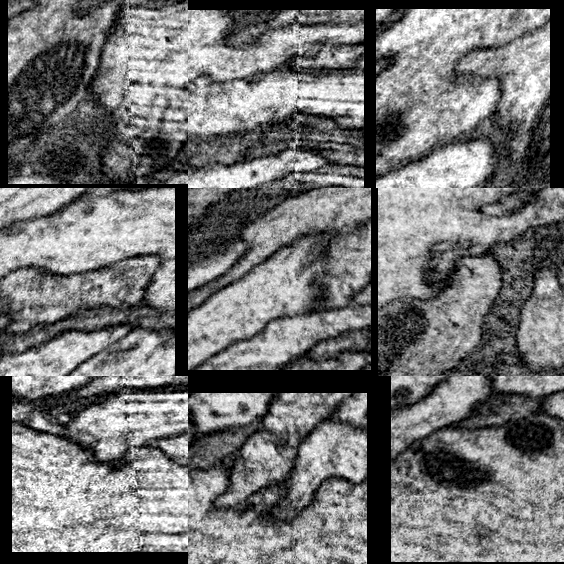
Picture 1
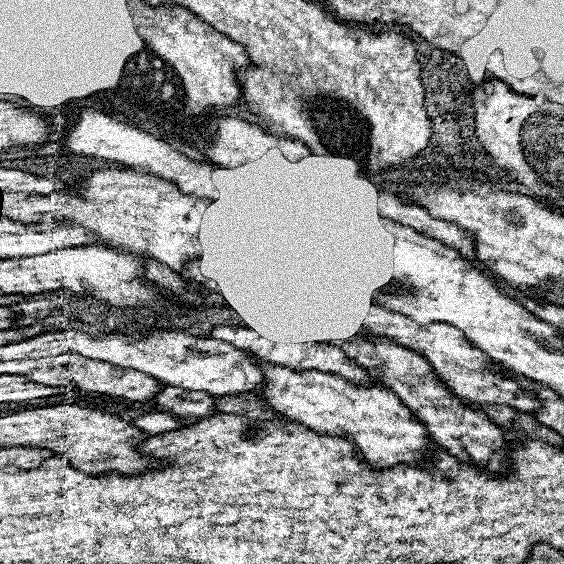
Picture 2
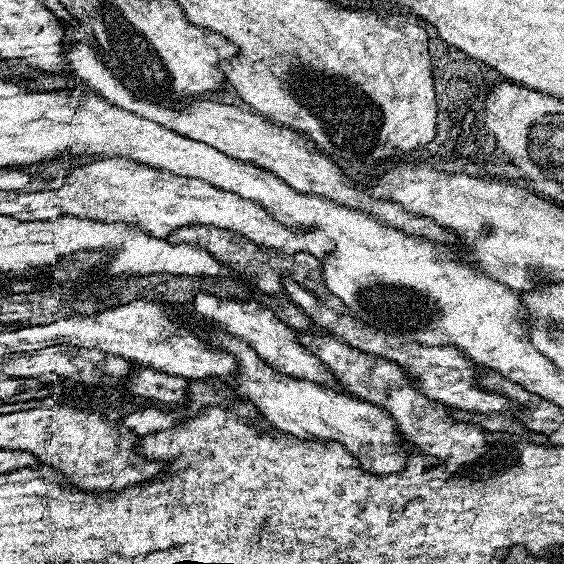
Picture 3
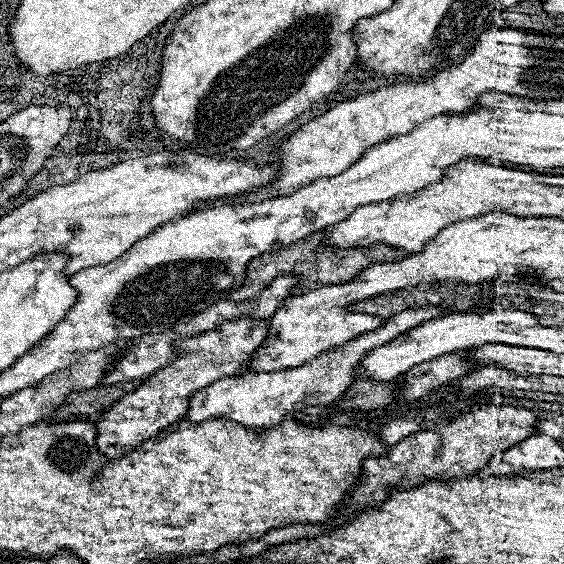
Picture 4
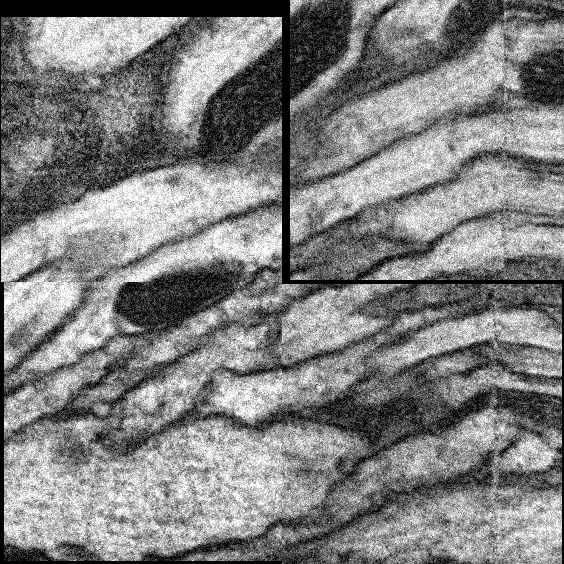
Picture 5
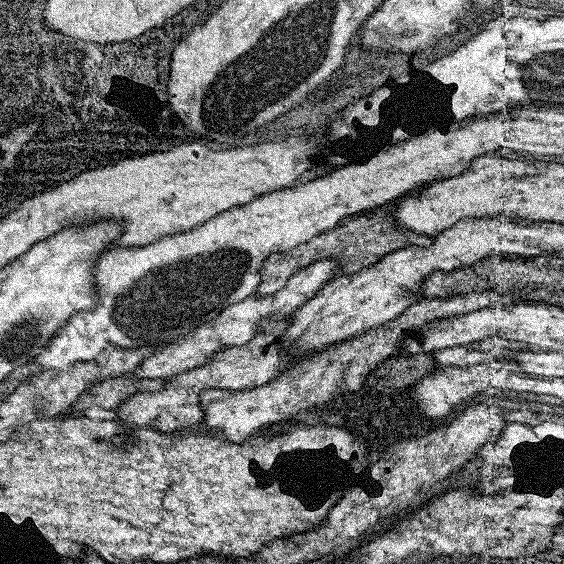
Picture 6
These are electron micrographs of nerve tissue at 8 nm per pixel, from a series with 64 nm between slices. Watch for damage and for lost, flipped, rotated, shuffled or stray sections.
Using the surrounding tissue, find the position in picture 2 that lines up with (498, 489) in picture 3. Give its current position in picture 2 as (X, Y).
(512, 483)

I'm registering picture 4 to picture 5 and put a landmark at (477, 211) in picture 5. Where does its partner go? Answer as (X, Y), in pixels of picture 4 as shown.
(470, 214)

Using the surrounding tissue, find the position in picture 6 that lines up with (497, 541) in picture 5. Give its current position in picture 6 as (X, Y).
(488, 533)

